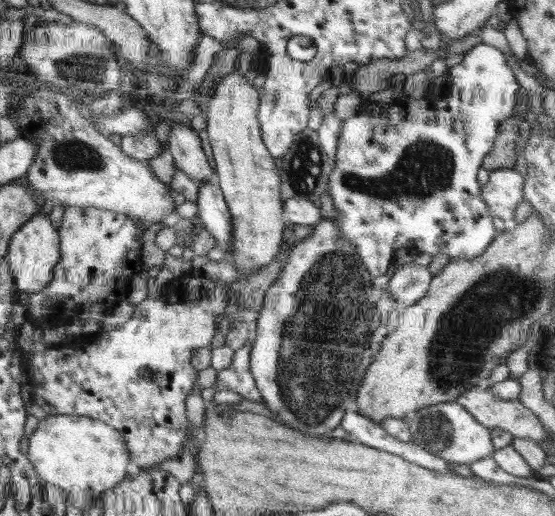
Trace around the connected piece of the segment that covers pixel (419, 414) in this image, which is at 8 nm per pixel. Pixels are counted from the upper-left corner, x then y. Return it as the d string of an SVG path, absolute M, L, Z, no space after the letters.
M449 401L418 409L407 417L413 442L452 464L473 463L494 453L491 432L481 425L459 402Z

